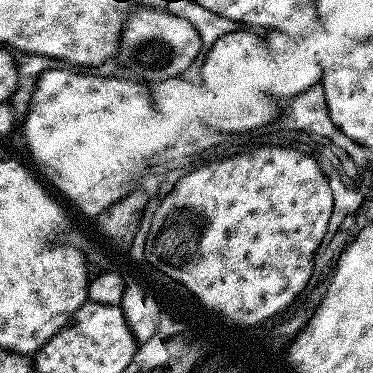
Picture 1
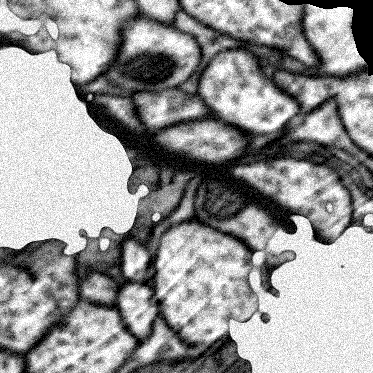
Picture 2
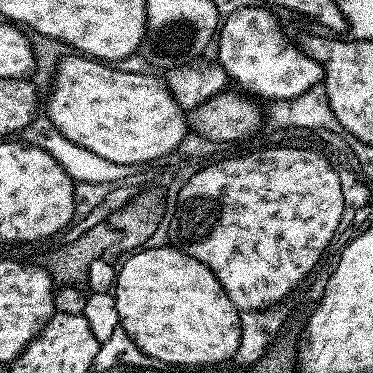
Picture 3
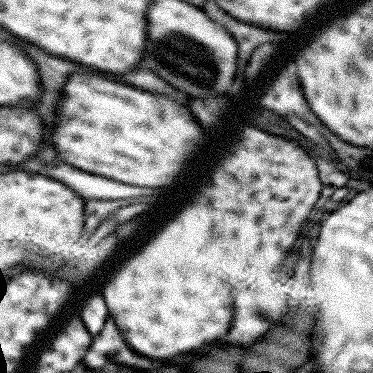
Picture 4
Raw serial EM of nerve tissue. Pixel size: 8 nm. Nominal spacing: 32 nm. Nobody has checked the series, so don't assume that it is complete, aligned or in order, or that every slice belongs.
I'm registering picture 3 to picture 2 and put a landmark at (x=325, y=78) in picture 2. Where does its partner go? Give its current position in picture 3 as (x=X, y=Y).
(x=355, y=43)

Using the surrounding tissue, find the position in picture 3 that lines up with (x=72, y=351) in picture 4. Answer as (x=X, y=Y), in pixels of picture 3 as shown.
(x=80, y=359)

